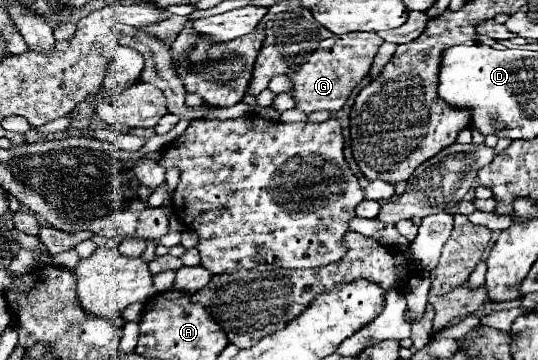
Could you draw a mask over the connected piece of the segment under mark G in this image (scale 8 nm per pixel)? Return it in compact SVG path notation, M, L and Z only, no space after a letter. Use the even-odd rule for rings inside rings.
M351 32L341 36L331 36L319 44L317 52L311 52L307 56L307 62L289 76L293 82L293 98L297 102L295 108L303 110L305 114L317 112L317 110L329 110L337 112L347 102L351 90L369 74L369 68L373 64L373 58L383 44L383 38L373 32Z

